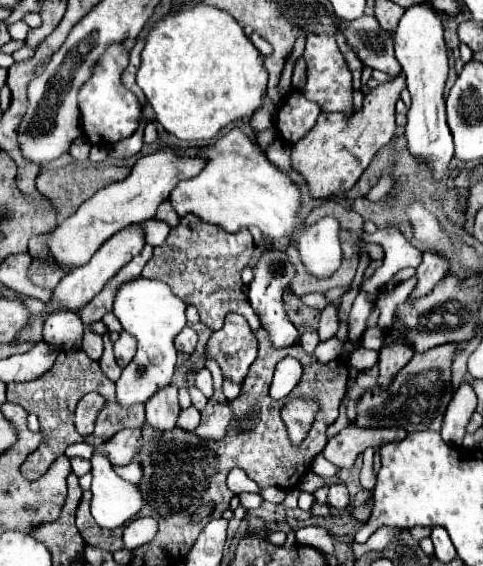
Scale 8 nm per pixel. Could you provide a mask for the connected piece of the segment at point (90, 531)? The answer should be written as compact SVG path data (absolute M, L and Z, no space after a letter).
M84 492L76 514L78 514L76 526L86 544L98 546L104 550L120 550L122 548L122 532L124 532L122 528L106 530L106 528L100 528L98 524L94 524L94 518L90 516L90 506L88 506L88 492Z

